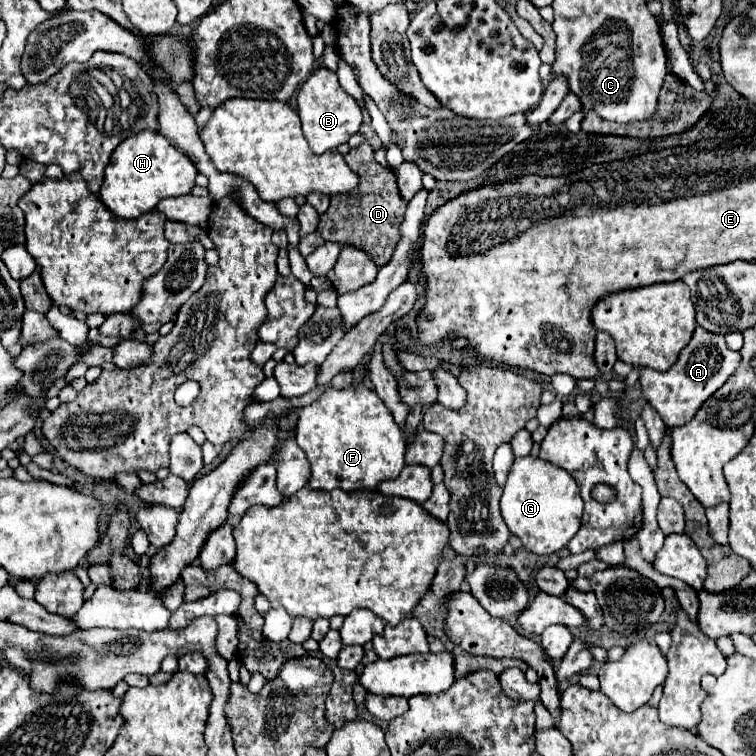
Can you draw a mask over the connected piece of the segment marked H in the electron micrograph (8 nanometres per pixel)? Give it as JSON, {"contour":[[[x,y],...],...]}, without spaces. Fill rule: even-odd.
{"contour":[[[139,132],[137,136],[129,136],[129,140],[123,140],[115,150],[113,156],[105,168],[105,180],[99,190],[101,202],[119,218],[137,218],[145,212],[151,212],[159,200],[169,198],[169,196],[181,196],[191,192],[195,184],[197,168],[189,158],[185,158],[181,152],[177,152],[175,146],[171,146],[165,136],[159,132]]]}

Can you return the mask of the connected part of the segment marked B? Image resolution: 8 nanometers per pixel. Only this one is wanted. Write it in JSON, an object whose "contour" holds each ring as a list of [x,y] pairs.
{"contour":[[[325,66],[313,72],[311,78],[301,86],[297,94],[297,112],[303,122],[305,138],[315,154],[323,154],[325,150],[337,148],[339,144],[347,142],[349,136],[355,134],[363,122],[363,114],[355,98],[341,88],[337,74]]]}

